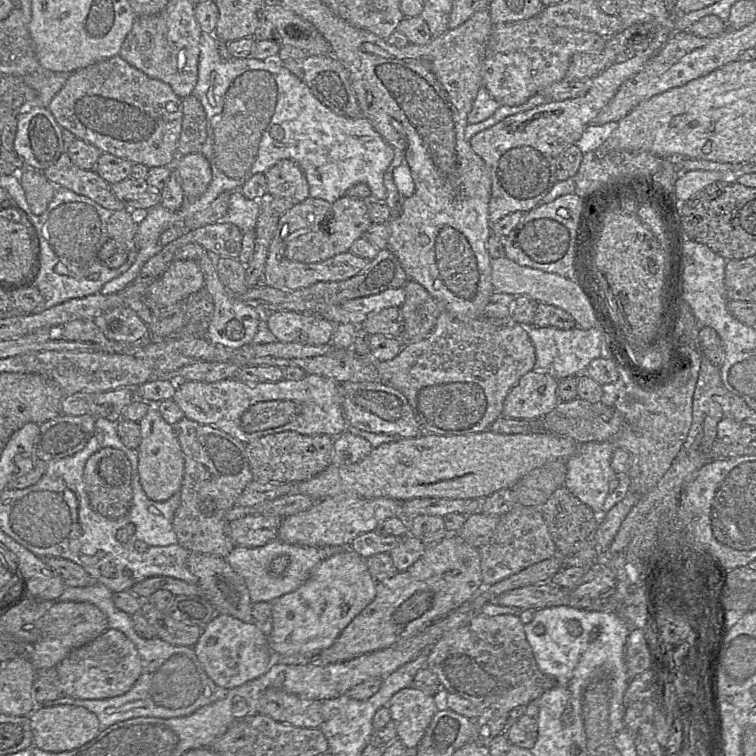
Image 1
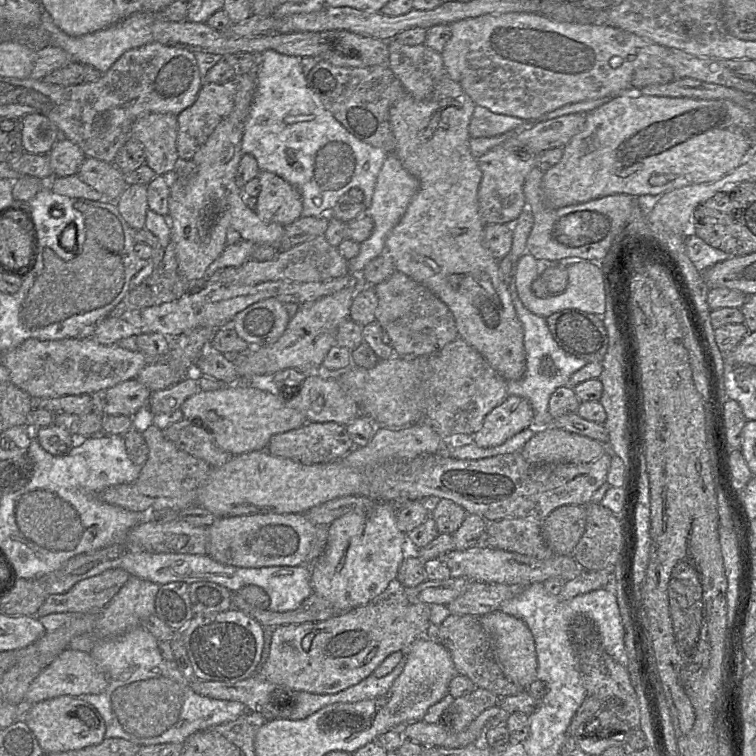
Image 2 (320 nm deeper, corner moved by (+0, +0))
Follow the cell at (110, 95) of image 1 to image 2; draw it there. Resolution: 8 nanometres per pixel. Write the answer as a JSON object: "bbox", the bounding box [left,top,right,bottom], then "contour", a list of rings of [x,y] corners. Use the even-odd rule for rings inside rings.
{"bbox":[131,113,180,175],"contour":[[[150,113],[143,115],[133,124],[131,137],[137,139],[144,145],[146,164],[156,175],[165,175],[177,169],[180,163],[177,150],[177,115],[169,113]]]}

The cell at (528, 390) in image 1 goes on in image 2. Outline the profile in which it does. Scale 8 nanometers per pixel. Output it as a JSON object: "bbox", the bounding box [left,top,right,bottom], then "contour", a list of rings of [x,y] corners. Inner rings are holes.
{"bbox":[467,395,534,447],"contour":[[[511,395],[496,406],[484,419],[481,428],[467,440],[479,447],[501,445],[515,434],[533,426],[534,412],[523,397]]]}

